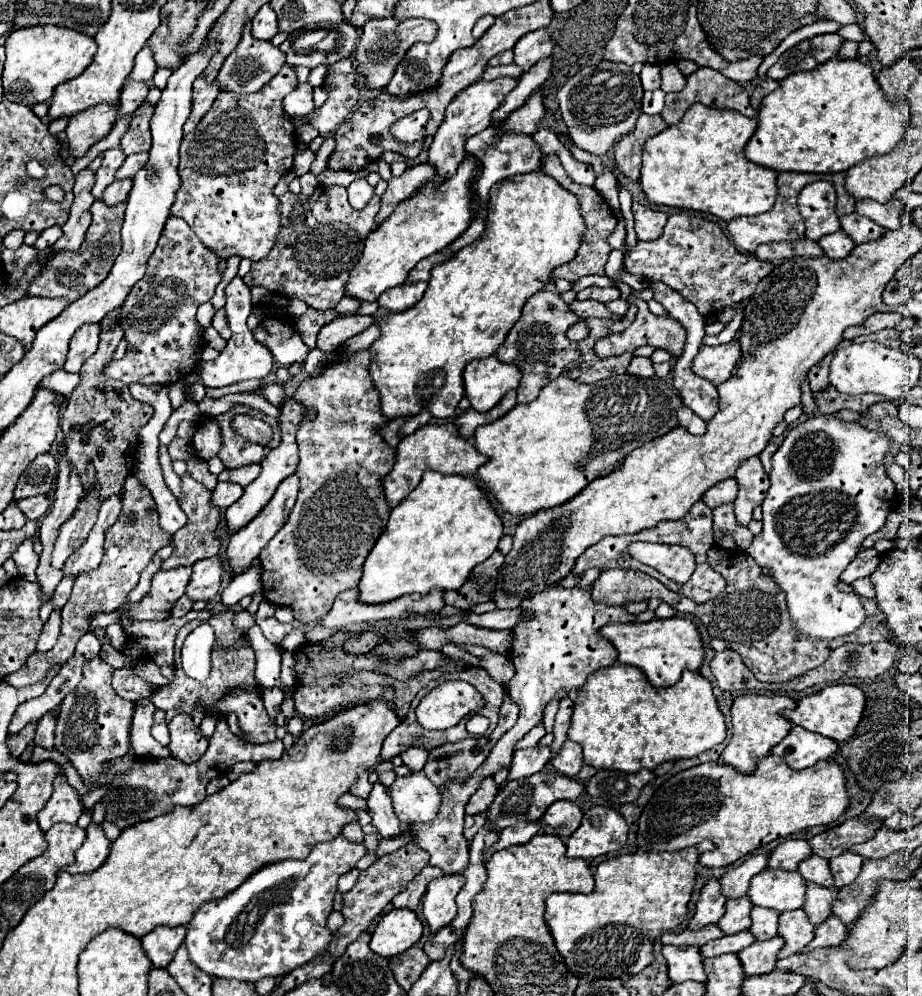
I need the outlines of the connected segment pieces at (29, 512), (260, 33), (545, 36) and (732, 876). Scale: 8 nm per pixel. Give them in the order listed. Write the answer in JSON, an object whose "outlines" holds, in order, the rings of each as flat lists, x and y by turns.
{"outlines":[[[37,494,37,496,31,496,31,498,19,500,17,506,27,516,27,520,41,520,47,514,47,510,49,510,51,500,49,500,47,494]],[[261,8,253,18,253,38,269,40,277,34,277,16,271,8]],[[547,30,529,32,513,48,515,64,527,72,539,60,545,60,551,54,551,50,553,50,553,42,551,42,551,36]],[[753,854,753,856,749,856,741,866,733,868,731,872,727,872,721,878,723,894,727,898,741,898,741,896,745,896,747,890,749,890,751,878,755,874,759,874,761,870,765,870,767,862,769,862,767,854]]]}

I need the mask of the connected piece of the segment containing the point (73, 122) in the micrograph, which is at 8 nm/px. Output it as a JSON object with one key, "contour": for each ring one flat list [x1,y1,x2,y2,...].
{"contour":[[99,104,87,112,79,112,69,118,67,124,67,144,71,154,85,154,97,140,111,132,111,126,117,116,117,106]]}

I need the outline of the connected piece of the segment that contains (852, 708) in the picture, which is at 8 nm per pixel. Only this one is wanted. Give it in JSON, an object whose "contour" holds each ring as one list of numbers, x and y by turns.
{"contour":[[833,684,833,686,823,688,817,694,801,698,797,702,795,710,791,710,789,722,797,724,797,726,803,726,805,730,817,732,821,736,827,736,827,738,841,744,855,734,855,728,861,720,863,706,865,706,865,694,857,686,853,686,853,684]]}

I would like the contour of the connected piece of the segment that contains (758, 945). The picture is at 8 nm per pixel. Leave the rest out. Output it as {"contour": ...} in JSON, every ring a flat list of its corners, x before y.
{"contour":[[775,936,775,938,769,938,765,942,755,942,749,948,741,950,739,960,743,964,745,974,747,976,769,974,771,970,775,970,777,954,783,946,785,946,785,940,781,940,781,936]]}

